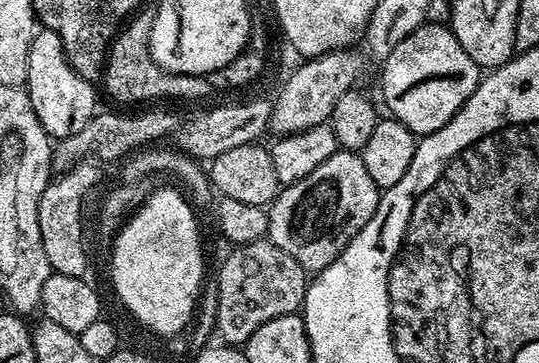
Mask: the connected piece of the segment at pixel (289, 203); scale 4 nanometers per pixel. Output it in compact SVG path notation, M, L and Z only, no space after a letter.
M338 149L316 172L296 184L285 187L269 207L269 241L284 248L308 272L328 268L344 248L372 220L378 207L380 191L368 176L361 153Z

